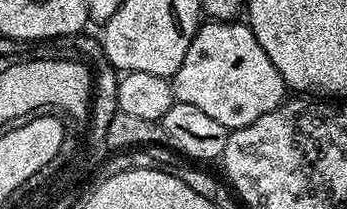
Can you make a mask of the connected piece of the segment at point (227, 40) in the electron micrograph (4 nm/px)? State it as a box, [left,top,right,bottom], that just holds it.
[170,20,289,130]

